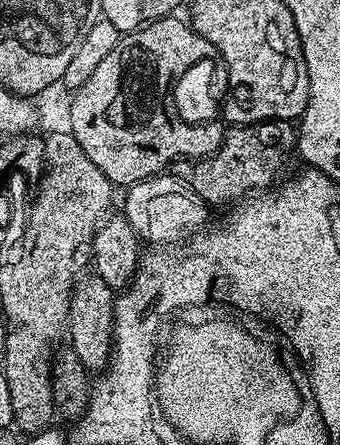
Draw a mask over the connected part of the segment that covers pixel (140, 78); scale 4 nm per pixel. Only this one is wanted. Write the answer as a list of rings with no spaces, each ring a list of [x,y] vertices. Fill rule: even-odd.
[[[143,27],[121,34],[118,45],[90,73],[90,81],[75,88],[71,98],[71,134],[82,145],[86,157],[114,185],[140,183],[171,168],[178,159],[213,155],[226,134],[225,124],[220,121],[185,121],[176,112],[176,103],[168,91],[148,91],[148,31]]]

